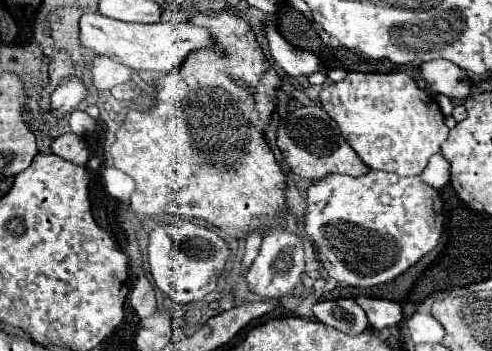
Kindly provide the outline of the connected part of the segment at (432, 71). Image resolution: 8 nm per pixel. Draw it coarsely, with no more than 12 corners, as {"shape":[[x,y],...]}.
{"shape":[[448,60],[422,62],[436,94],[464,100],[468,74]]}

